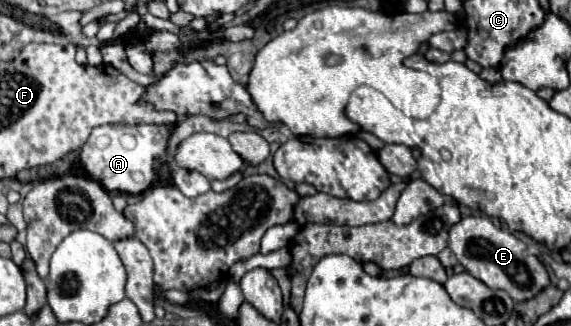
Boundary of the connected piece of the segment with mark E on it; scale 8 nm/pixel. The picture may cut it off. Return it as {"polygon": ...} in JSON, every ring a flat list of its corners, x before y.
{"polygon":[[465,217,453,225,449,231,449,247,467,273,483,281,489,289,509,293,513,301,531,299,549,285,547,269,535,255,525,253,525,243,509,231,495,227,487,217]]}

